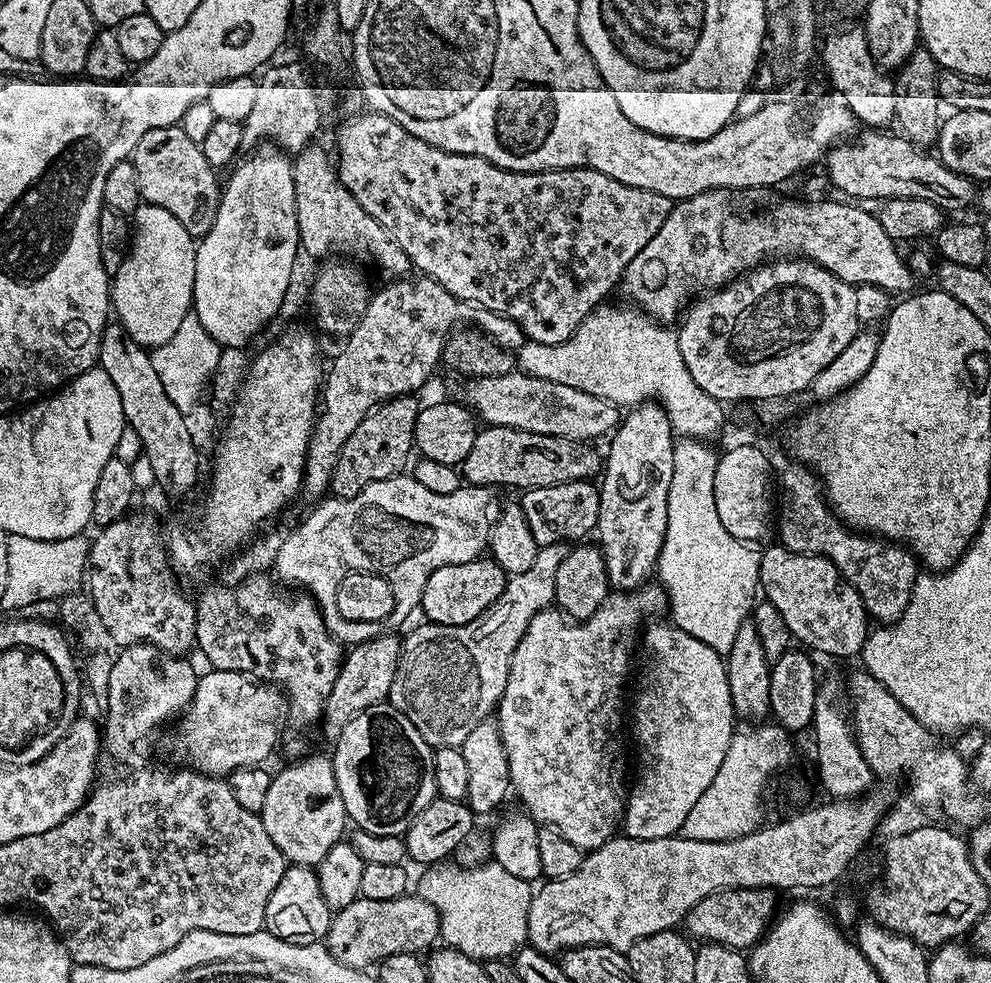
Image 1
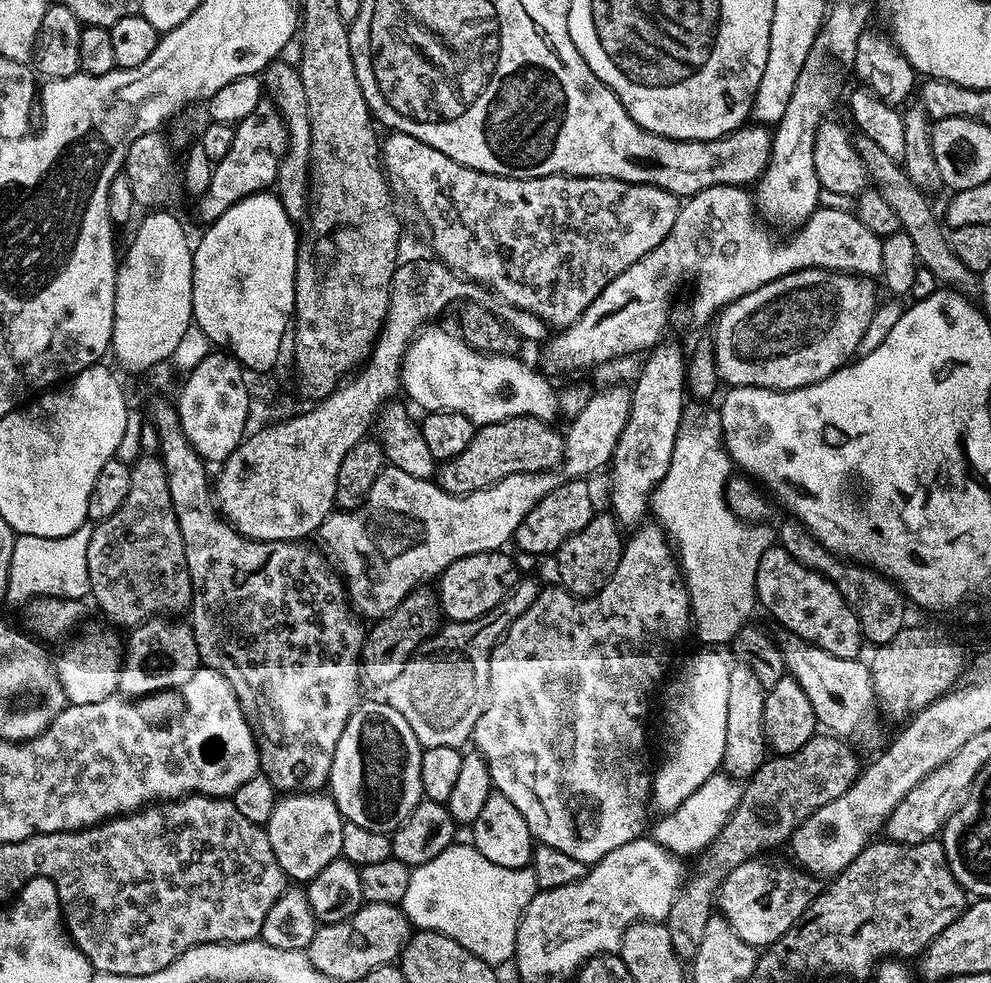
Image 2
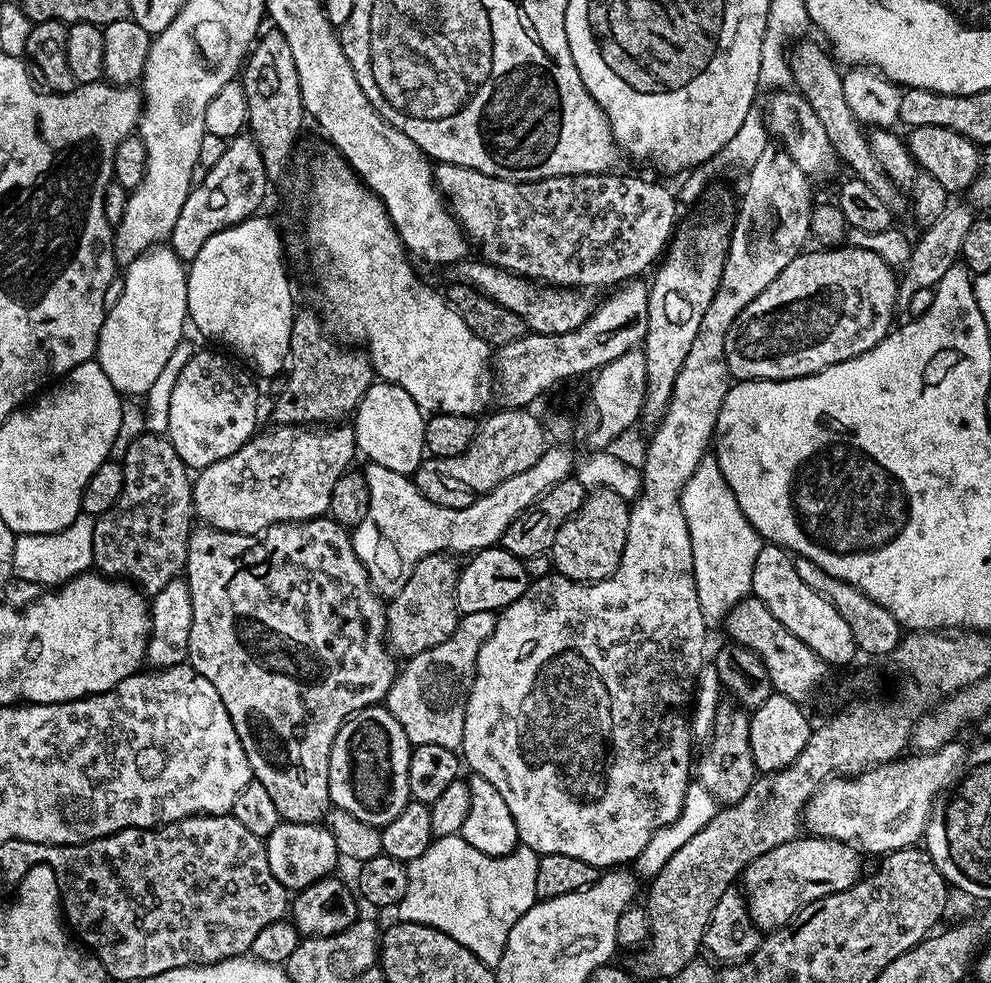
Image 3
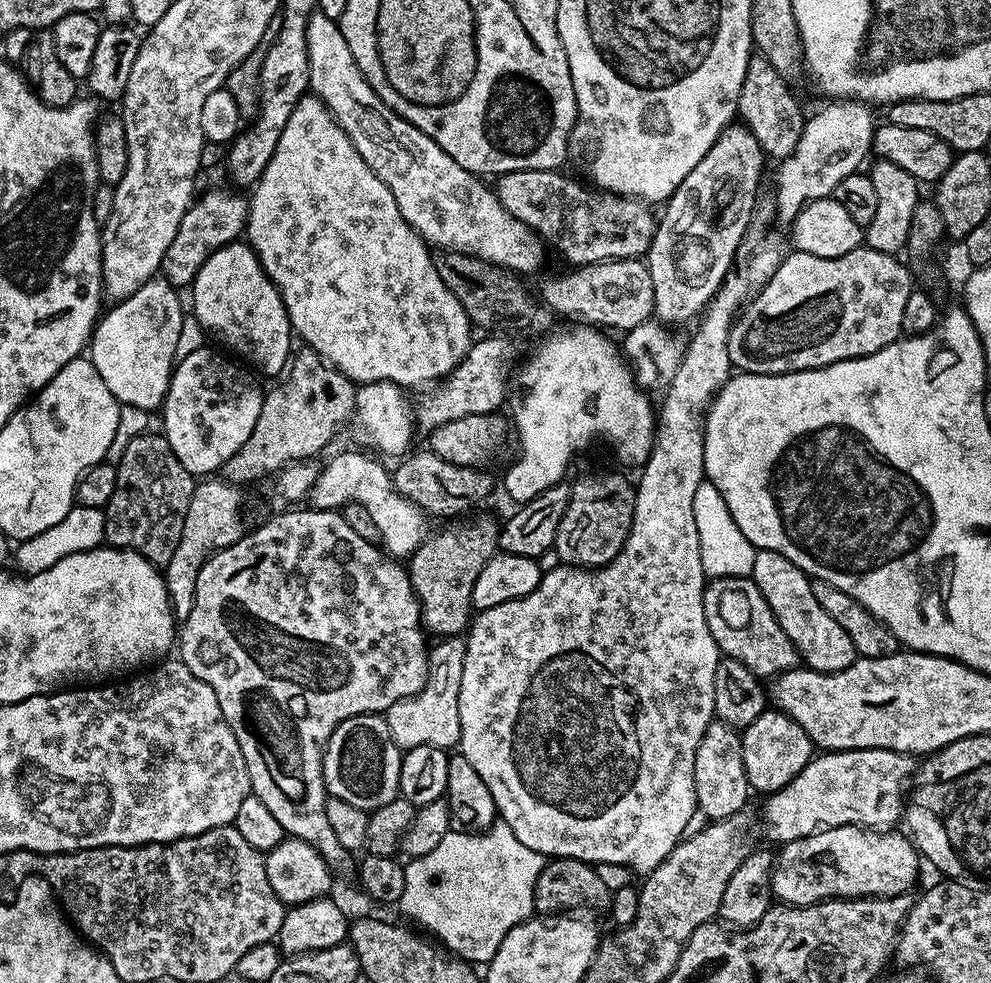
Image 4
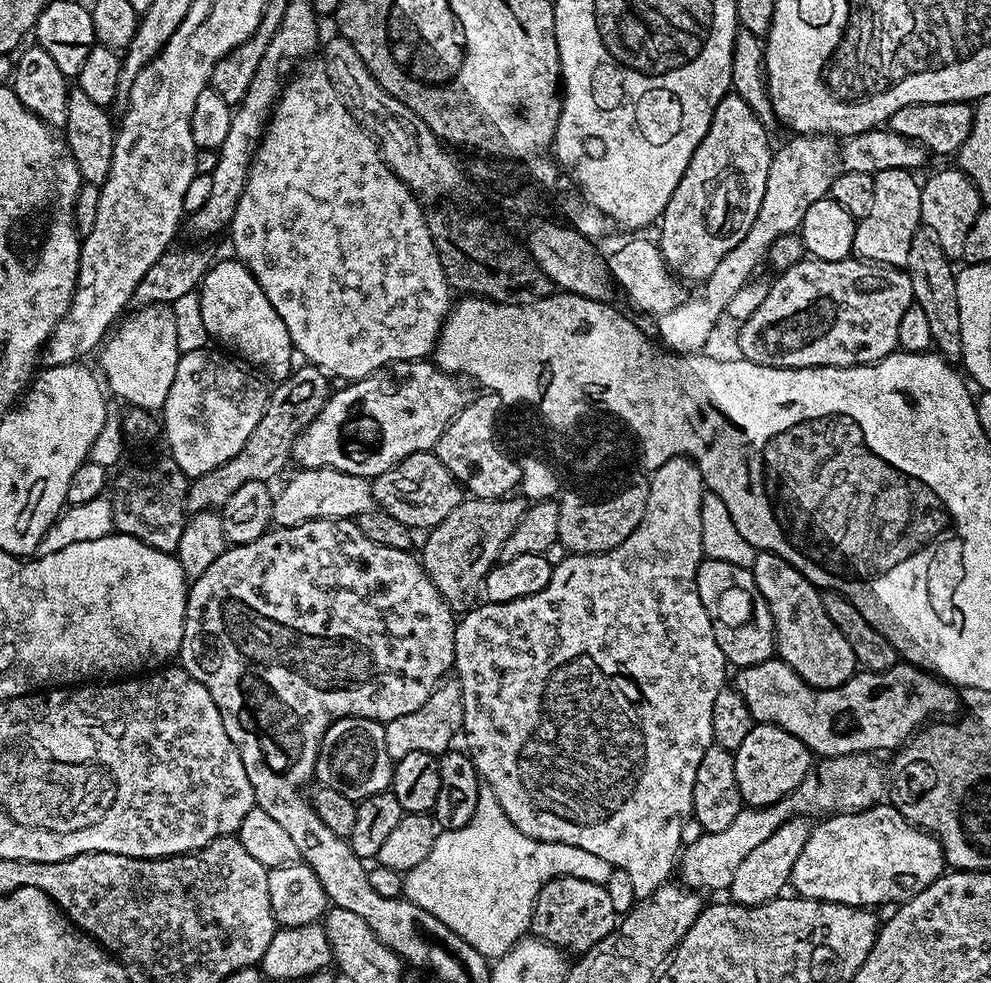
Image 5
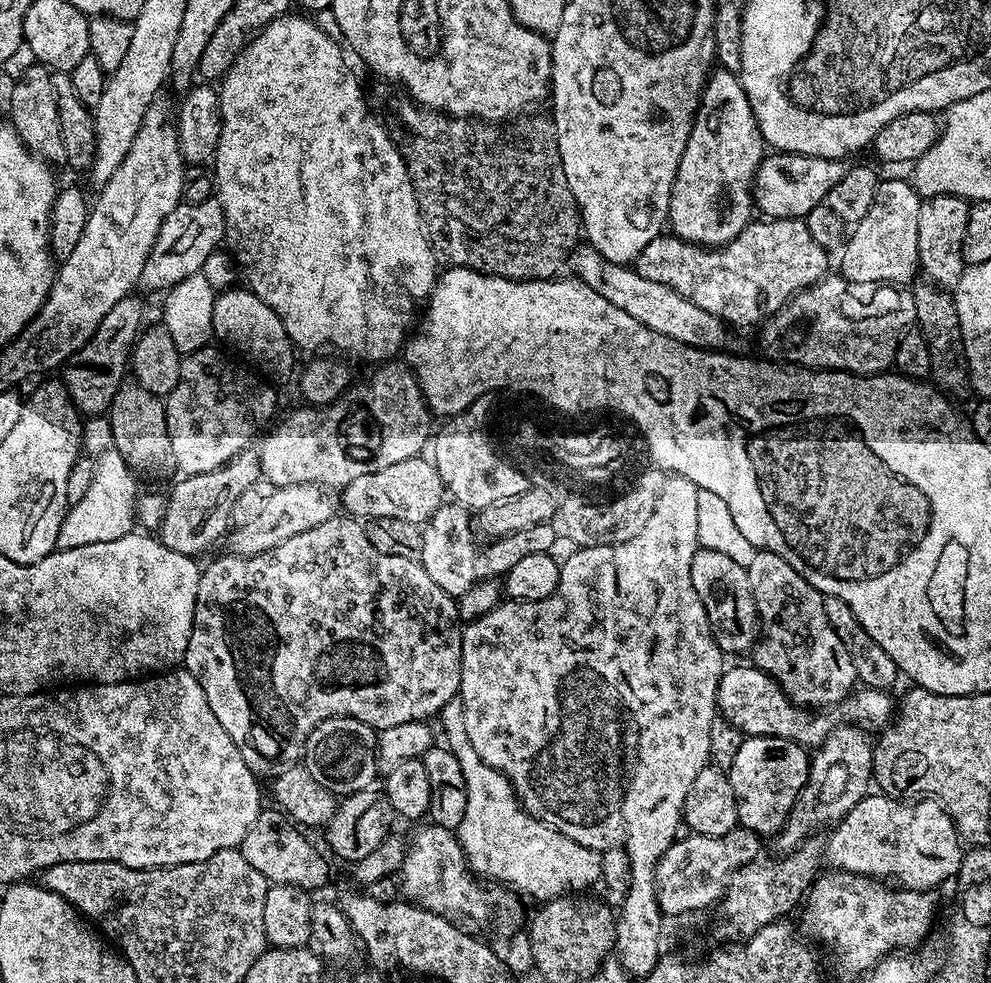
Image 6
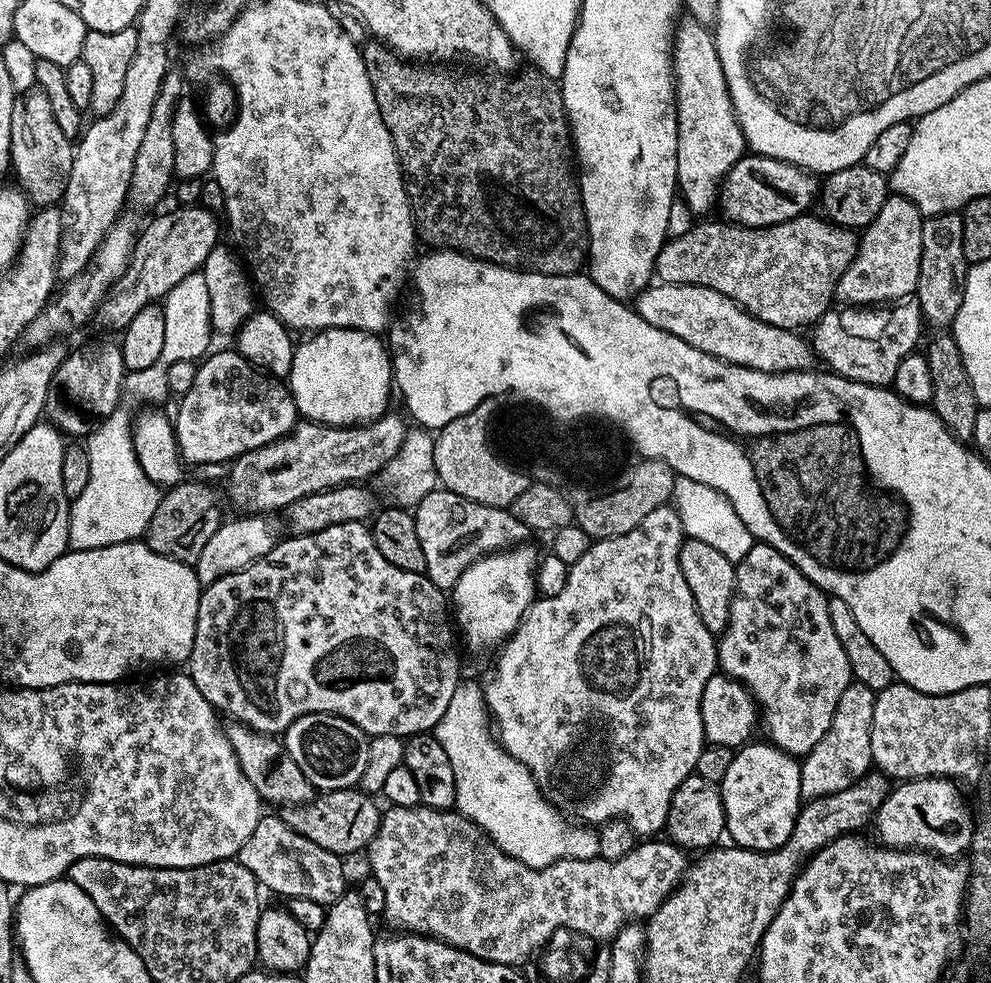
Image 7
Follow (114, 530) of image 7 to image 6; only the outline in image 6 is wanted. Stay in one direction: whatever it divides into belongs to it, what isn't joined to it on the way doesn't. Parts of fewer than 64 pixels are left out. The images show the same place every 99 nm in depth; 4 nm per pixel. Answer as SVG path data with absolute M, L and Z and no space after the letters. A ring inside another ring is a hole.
M114 447L95 457L94 482L86 490L82 502L71 505L65 511L64 521L58 530L57 549L77 548L98 542L114 542L128 535L137 523L136 483L137 475Z

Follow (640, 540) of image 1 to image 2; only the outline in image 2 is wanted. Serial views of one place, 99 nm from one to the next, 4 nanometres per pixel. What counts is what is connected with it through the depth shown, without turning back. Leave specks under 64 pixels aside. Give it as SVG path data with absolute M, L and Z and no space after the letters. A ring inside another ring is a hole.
M668 343L657 344L647 353L646 359L648 361L639 367L638 375L630 388L632 394L630 414L626 418L622 438L618 438L618 446L614 450L610 461L610 473L612 472L612 508L610 508L610 512L624 526L627 526L627 524L640 526L645 523L650 512L650 497L662 482L662 478L666 478L666 474L670 470L670 462L674 454L674 442L680 433L680 425L686 420L686 411L684 412L686 356L680 353L678 345Z

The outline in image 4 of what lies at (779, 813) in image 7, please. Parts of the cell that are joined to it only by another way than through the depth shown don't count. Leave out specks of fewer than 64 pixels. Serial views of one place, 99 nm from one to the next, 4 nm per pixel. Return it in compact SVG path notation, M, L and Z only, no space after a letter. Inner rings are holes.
M779 710L764 711L749 728L743 729L740 741L748 787L753 793L771 794L782 790L782 786L789 784L814 755L814 745L806 730Z

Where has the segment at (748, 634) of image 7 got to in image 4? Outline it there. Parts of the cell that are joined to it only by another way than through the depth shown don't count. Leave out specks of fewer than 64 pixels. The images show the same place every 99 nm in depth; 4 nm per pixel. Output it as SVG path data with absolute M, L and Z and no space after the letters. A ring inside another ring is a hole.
M757 551L754 558L754 570L751 577L753 582L762 590L762 598L770 606L778 626L790 638L790 642L796 648L796 655L807 667L819 672L837 672L846 670L858 659L854 650L854 642L846 635L846 630L818 606L818 598L814 598L812 580L801 568L794 566L782 554L777 552Z

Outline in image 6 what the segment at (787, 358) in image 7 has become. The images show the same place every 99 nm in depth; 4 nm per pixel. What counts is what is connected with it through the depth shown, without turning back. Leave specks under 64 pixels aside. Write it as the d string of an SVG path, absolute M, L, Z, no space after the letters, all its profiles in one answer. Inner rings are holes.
M584 242L576 247L568 258L567 267L570 272L572 268L571 275L575 279L586 282L590 290L598 290L602 298L606 298L606 302L614 302L618 310L626 310L630 318L638 318L638 322L651 332L666 334L666 338L674 338L687 344L689 348L720 350L725 347L729 329L723 320L702 310L702 306L694 306L694 302L670 290L670 286L662 286L662 282L650 282L650 278L642 278L635 267L614 264L602 258L602 254L598 254L598 250L594 250L591 244Z

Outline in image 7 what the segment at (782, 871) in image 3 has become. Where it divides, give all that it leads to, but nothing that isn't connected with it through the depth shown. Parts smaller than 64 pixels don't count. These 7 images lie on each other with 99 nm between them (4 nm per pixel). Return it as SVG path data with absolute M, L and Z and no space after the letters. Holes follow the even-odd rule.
M924 776L921 780L897 783L874 817L879 843L885 848L919 850L941 858L963 857L972 846L974 816L964 805L960 787L957 781L946 776Z

